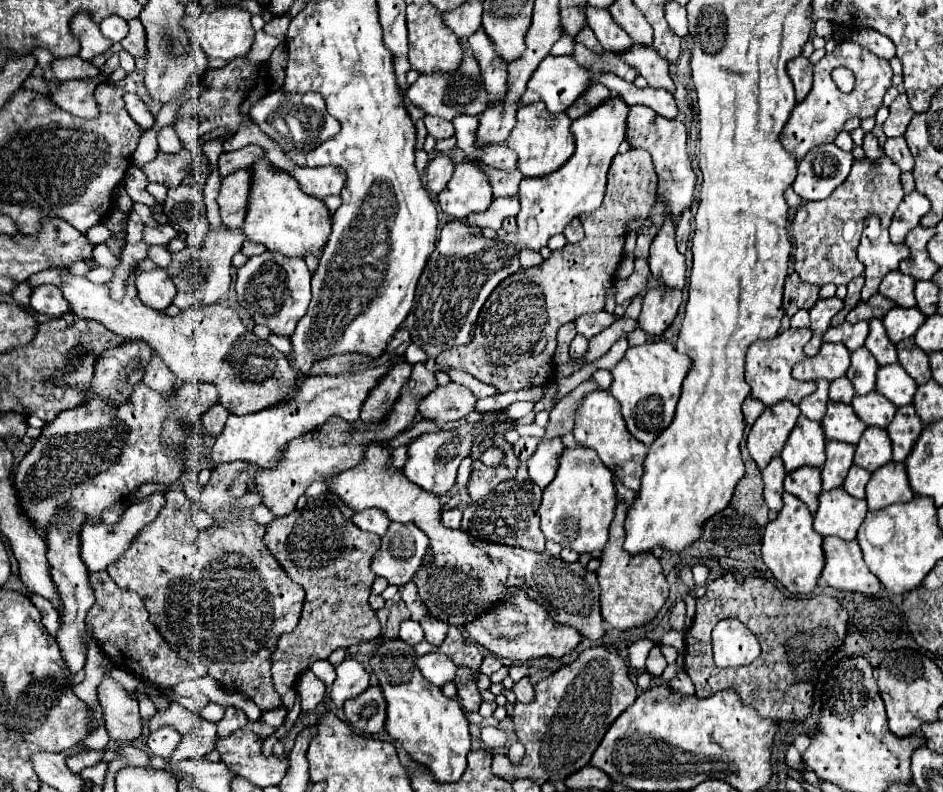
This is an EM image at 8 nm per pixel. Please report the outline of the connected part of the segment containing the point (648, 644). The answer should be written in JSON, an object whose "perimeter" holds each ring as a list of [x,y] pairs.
{"perimeter":[[[643,638],[643,640],[633,642],[631,648],[629,648],[629,664],[631,664],[633,668],[637,668],[637,670],[643,672],[643,670],[645,670],[647,654],[649,654],[649,650],[654,646],[653,640],[649,640],[649,638]]]}

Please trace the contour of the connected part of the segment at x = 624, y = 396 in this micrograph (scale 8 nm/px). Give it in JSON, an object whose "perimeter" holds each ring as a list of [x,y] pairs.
{"perimeter":[[[655,340],[641,346],[631,346],[611,370],[613,384],[609,390],[621,404],[627,430],[643,444],[649,446],[671,424],[675,406],[679,402],[681,384],[689,368],[689,356],[679,354],[667,340]]]}

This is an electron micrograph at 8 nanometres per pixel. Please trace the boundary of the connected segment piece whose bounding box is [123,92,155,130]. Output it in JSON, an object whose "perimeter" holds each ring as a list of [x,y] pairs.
{"perimeter":[[[127,92],[127,94],[123,96],[123,102],[125,102],[125,110],[131,114],[131,118],[133,118],[133,120],[143,128],[143,130],[147,130],[147,128],[153,126],[155,120],[153,120],[149,108],[139,100],[137,94]]]}

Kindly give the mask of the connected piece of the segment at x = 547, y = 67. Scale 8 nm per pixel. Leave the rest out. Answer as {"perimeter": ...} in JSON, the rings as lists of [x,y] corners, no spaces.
{"perimeter":[[[547,56],[533,72],[521,104],[543,100],[549,112],[565,112],[589,86],[591,76],[571,56]]]}

